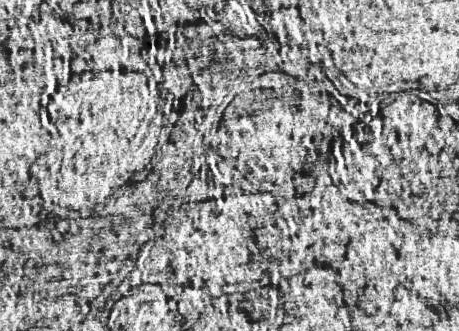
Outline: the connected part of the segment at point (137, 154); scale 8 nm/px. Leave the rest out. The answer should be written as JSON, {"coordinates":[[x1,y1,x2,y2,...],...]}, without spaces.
{"coordinates":[[81,72,81,74,73,74,73,78,59,86,55,90,55,94,49,98,49,104,47,104,47,112,51,116,51,122,55,124,55,130,57,130,57,138,53,140,51,148,47,152,43,152,39,158,35,158,35,162,31,164,29,168,29,186,41,196,41,200,45,204,51,204,51,206,59,206,59,208,67,208,67,210,77,211,81,216,87,216,87,212,93,211,97,205,105,204,109,197,118,189,126,185,135,172,143,170,145,166,149,166,154,156,154,149,158,143,159,131,159,96,157,96,157,90,155,90,155,84,143,76,141,72,119,72,119,74,113,74,113,72]]}

